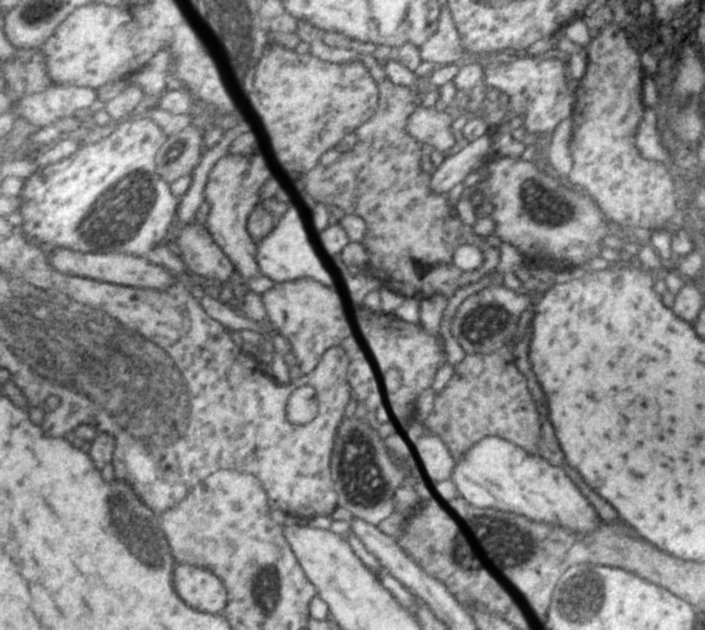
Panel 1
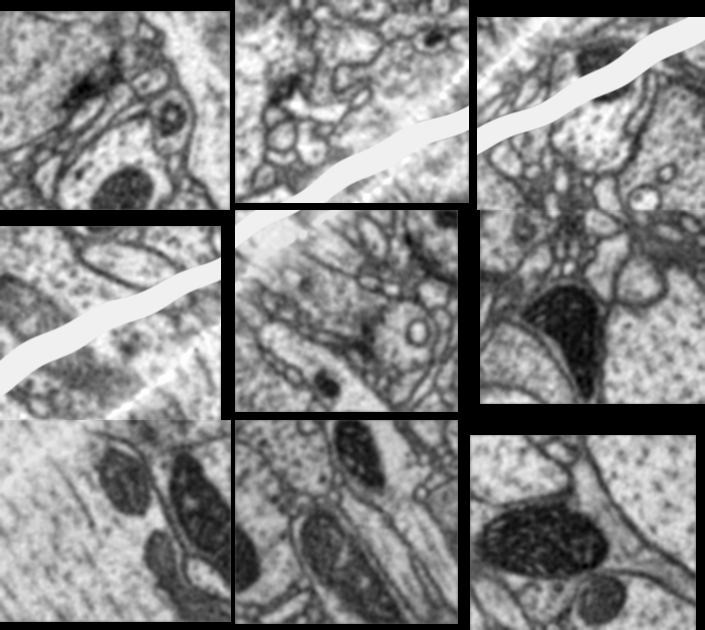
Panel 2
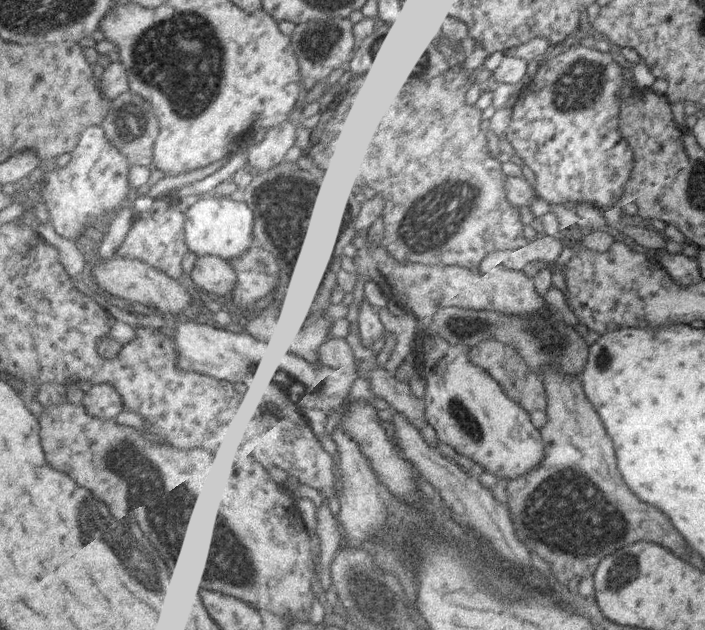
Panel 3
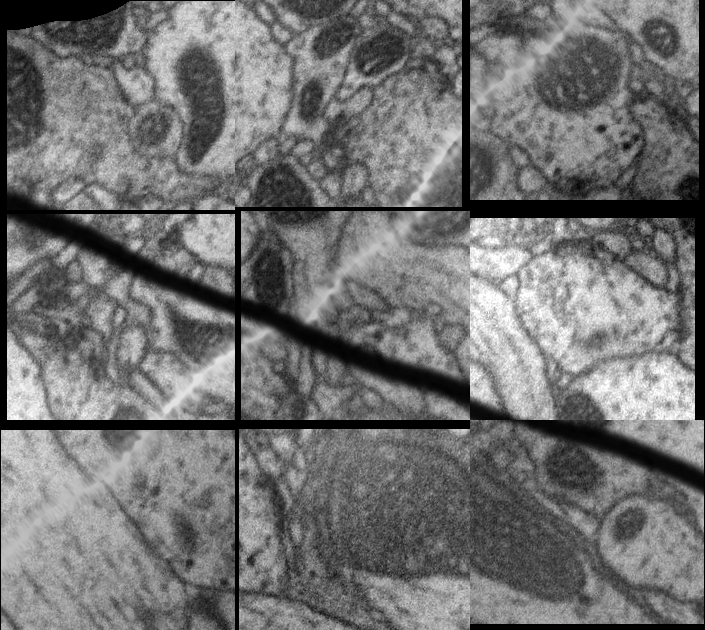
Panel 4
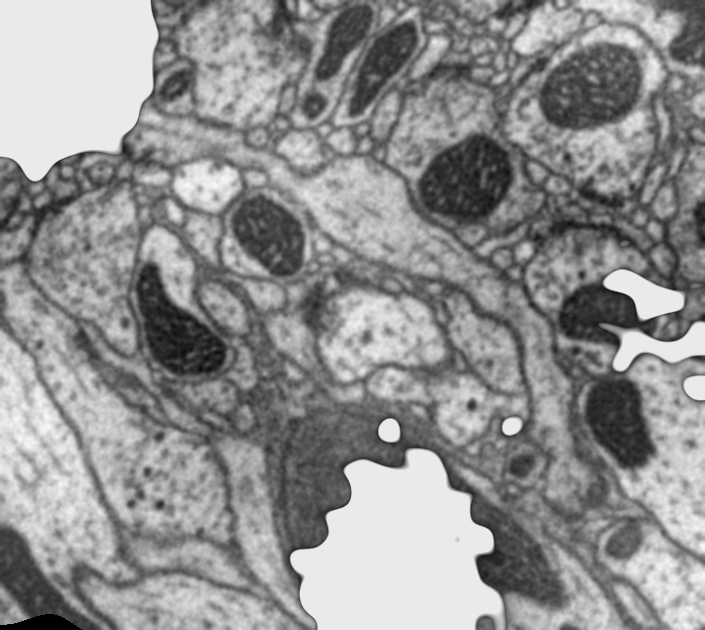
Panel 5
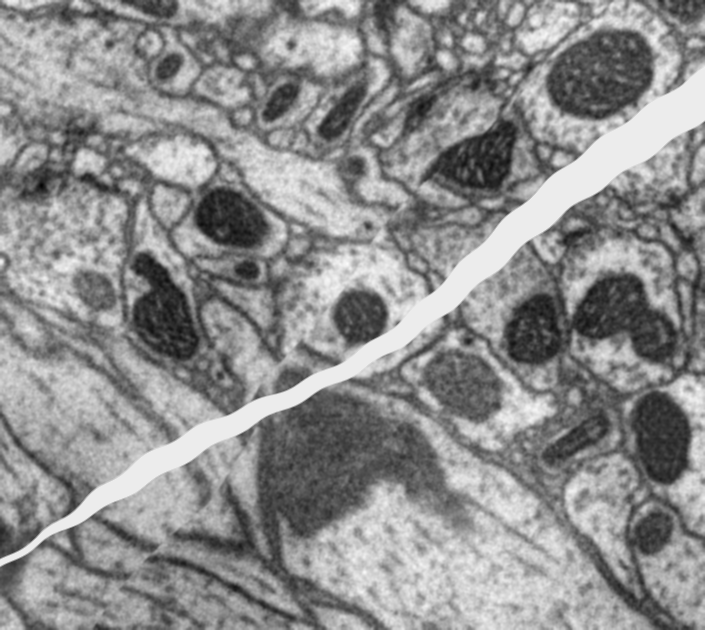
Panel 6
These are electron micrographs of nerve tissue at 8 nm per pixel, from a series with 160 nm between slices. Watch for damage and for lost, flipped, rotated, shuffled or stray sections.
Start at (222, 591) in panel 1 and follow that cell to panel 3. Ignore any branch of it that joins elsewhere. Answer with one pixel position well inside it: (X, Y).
(243, 622)

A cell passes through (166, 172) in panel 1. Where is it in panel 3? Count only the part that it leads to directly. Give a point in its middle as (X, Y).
(133, 128)

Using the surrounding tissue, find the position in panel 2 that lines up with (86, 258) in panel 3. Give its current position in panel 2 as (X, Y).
(103, 240)

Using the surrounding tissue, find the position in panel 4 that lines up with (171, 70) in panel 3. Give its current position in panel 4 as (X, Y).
(185, 93)

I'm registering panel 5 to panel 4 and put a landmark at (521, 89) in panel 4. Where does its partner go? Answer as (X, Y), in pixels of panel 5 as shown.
(526, 101)

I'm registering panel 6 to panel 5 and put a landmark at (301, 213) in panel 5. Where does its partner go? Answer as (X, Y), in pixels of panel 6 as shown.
(287, 213)

